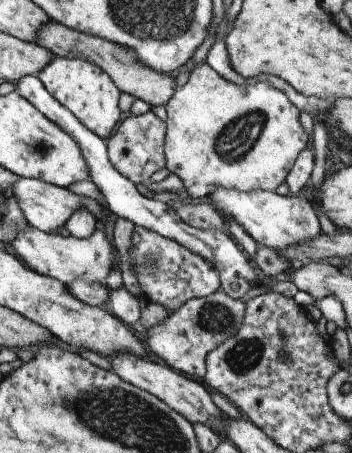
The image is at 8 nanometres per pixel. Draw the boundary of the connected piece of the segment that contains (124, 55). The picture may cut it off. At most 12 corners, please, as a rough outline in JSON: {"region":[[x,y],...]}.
{"region":[[57,22],[35,44],[98,65],[120,92],[165,105],[175,75],[142,66],[133,52]]}

